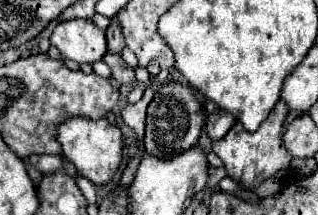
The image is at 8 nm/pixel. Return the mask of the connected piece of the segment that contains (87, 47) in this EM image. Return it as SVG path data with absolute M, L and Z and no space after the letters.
M88 19L60 23L50 37L50 45L56 47L64 59L76 63L96 63L106 55L104 31Z

